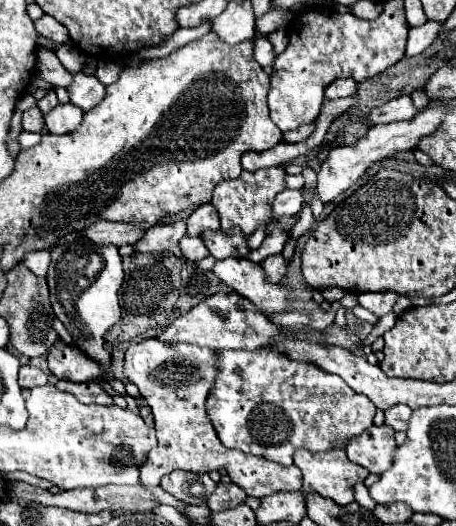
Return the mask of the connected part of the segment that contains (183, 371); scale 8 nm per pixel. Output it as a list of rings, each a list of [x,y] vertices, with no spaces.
[[[145,339],[145,341],[133,343],[125,351],[123,373],[131,383],[135,383],[139,387],[143,399],[151,407],[153,417],[155,417],[155,431],[157,431],[157,439],[159,439],[157,447],[151,449],[147,461],[141,465],[141,483],[143,485],[159,485],[161,477],[175,469],[197,471],[197,473],[201,473],[201,471],[209,473],[213,469],[227,469],[231,481],[235,485],[239,485],[251,497],[271,495],[273,491],[299,491],[301,489],[301,471],[295,465],[285,467],[275,461],[243,453],[239,449],[227,449],[219,441],[219,437],[205,413],[205,399],[207,399],[209,387],[213,385],[213,379],[215,379],[215,353],[213,351],[197,347],[197,345],[187,345],[187,343],[161,343],[157,339]]]

